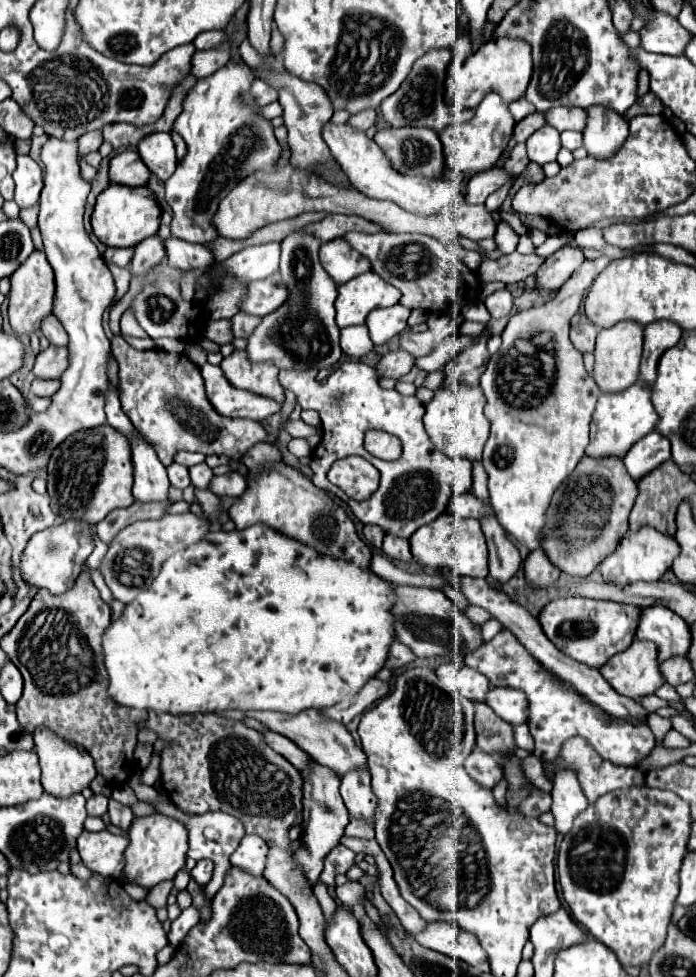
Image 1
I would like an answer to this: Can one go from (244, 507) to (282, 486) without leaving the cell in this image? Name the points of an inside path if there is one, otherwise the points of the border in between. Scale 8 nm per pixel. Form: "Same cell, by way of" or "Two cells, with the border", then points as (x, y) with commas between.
Same cell, by way of (253, 518), (272, 496)

